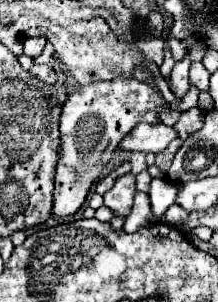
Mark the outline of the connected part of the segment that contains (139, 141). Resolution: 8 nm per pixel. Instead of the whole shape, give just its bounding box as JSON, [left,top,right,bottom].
[118,123,178,153]

